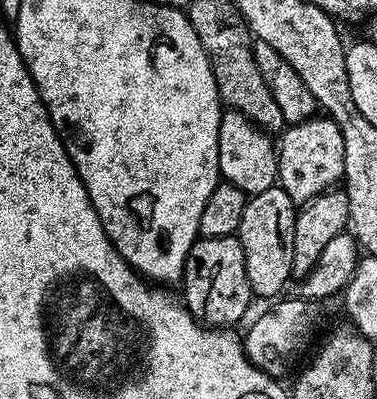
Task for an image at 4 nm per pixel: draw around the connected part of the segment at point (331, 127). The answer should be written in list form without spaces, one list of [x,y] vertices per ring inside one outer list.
[[[313,116],[304,122],[291,123],[279,135],[279,138],[280,176],[278,184],[286,192],[286,196],[290,196],[292,202],[297,204],[312,202],[318,195],[327,194],[343,179],[344,141],[338,124],[331,118]]]

